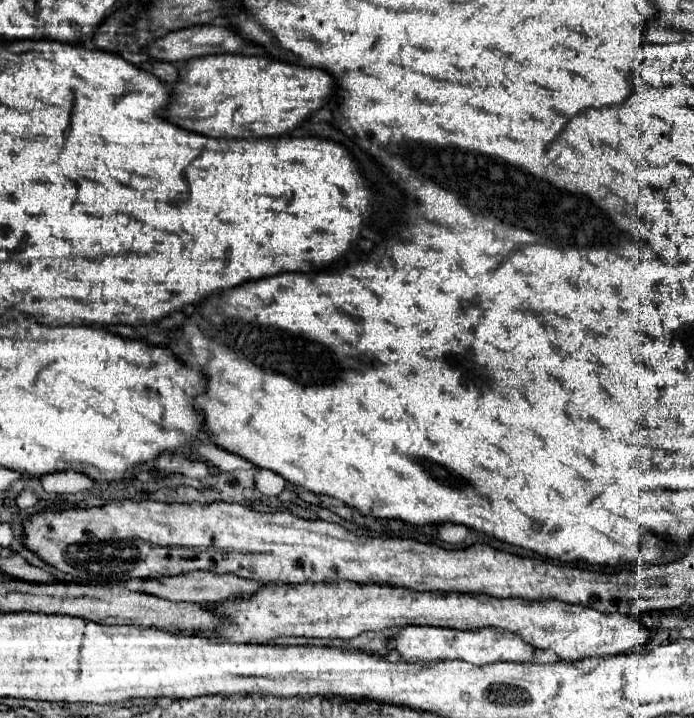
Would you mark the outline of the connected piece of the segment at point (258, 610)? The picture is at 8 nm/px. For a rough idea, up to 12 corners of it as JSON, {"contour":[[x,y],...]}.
{"contour":[[279,583],[215,633],[353,639],[499,627],[563,661],[629,653],[625,613],[379,583]]}

